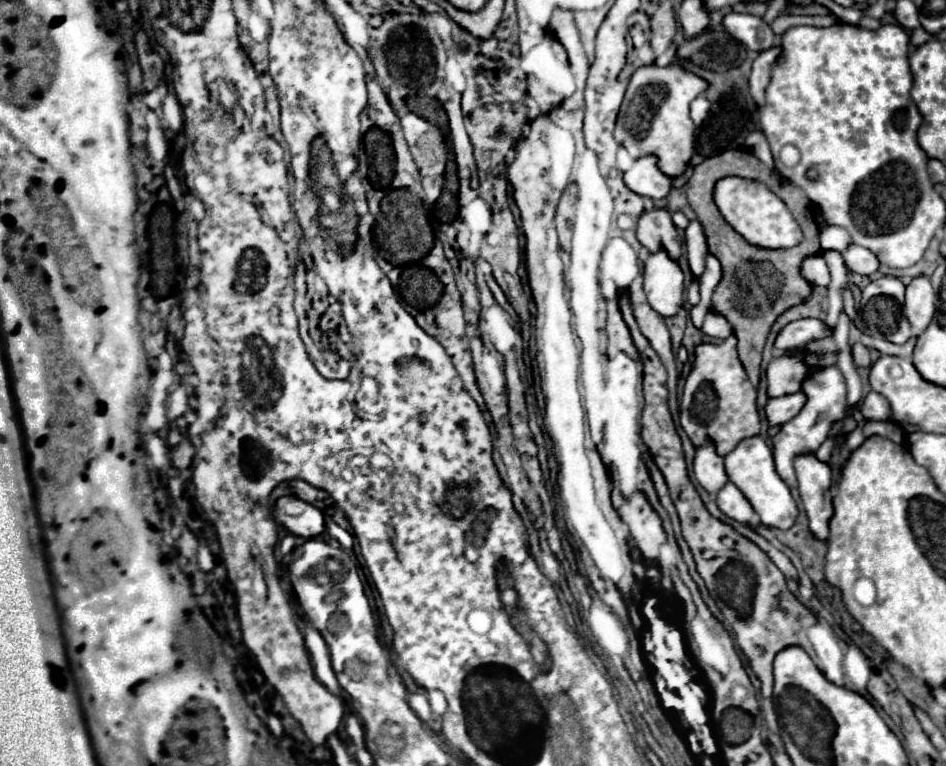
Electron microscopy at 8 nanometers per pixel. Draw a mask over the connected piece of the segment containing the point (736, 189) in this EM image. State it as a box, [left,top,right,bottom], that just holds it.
[713,177,803,249]

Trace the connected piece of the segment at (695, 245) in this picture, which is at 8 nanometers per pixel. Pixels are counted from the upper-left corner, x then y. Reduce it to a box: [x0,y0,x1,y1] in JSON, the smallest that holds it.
[685,221,707,279]

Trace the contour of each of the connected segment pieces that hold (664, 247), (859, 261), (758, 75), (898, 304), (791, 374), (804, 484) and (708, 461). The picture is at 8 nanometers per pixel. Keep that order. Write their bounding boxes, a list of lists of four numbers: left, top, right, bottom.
[[637,209,681,259],[843,245,879,275],[749,49,781,107],[859,277,911,343],[765,351,817,397],[795,453,833,541],[693,441,729,497]]

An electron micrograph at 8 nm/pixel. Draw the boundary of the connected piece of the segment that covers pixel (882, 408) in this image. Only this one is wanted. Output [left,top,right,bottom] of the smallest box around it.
[861,391,889,421]

